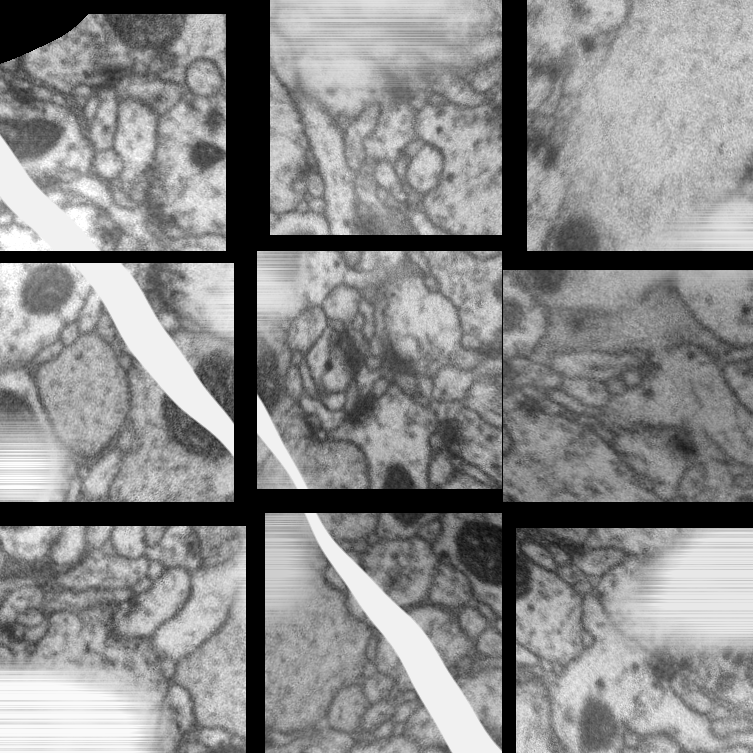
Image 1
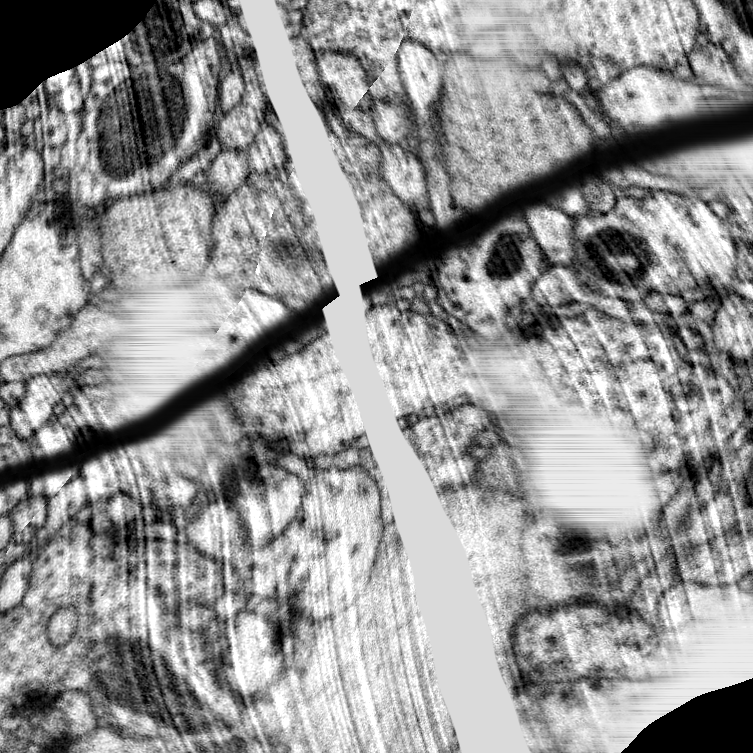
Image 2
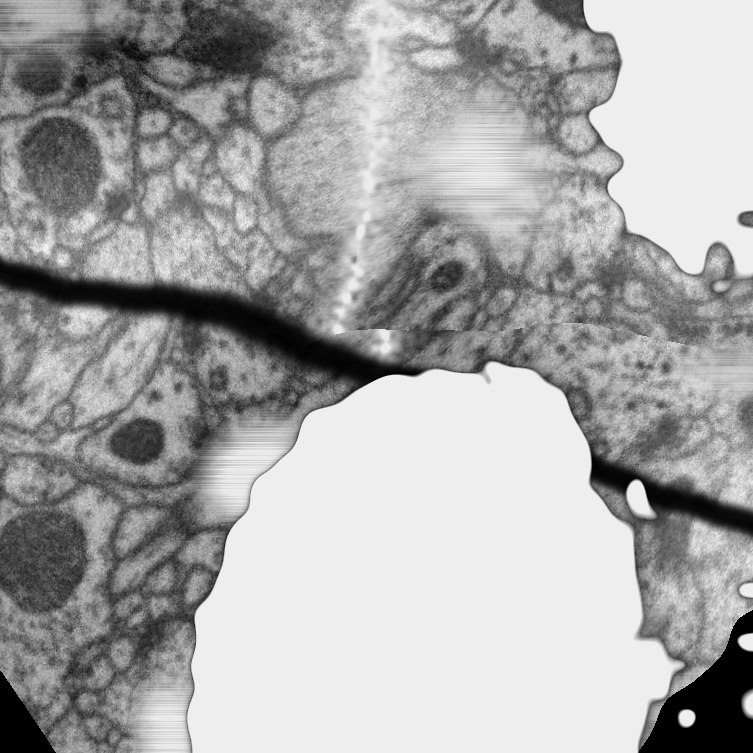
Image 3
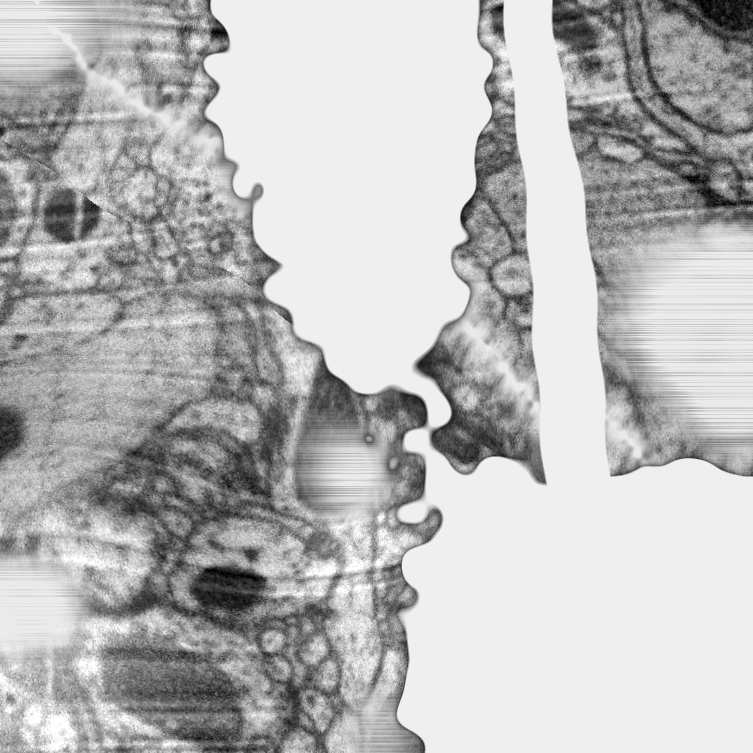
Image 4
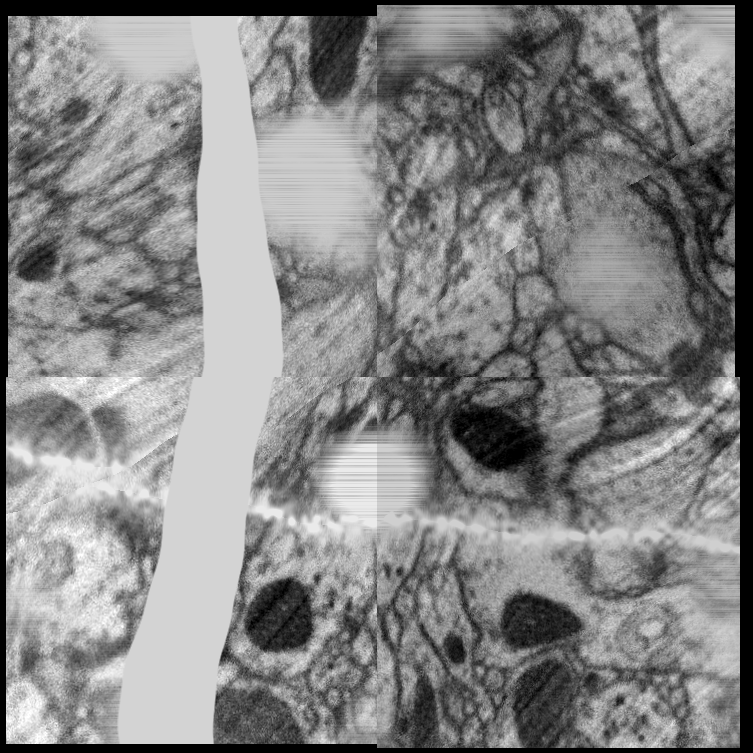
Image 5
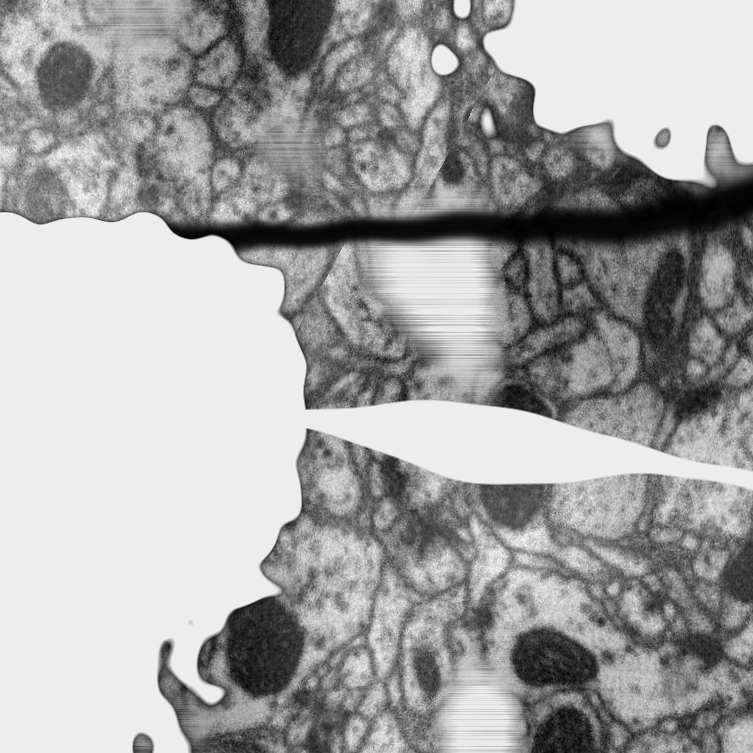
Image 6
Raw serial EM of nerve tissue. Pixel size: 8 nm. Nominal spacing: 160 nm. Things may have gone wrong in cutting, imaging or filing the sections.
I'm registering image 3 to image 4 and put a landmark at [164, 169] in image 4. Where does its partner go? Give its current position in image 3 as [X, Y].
[695, 403]

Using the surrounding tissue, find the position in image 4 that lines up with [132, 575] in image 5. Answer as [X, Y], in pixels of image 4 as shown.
[160, 556]

